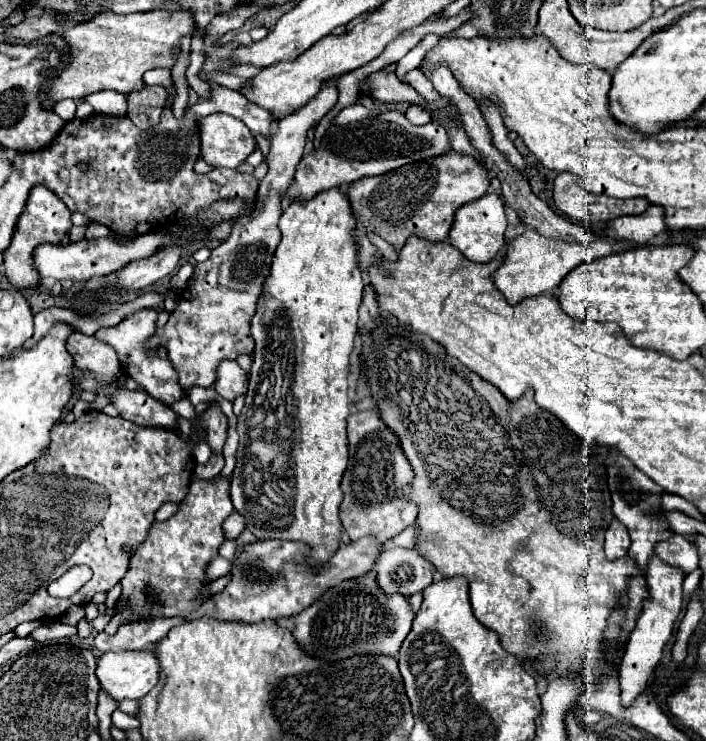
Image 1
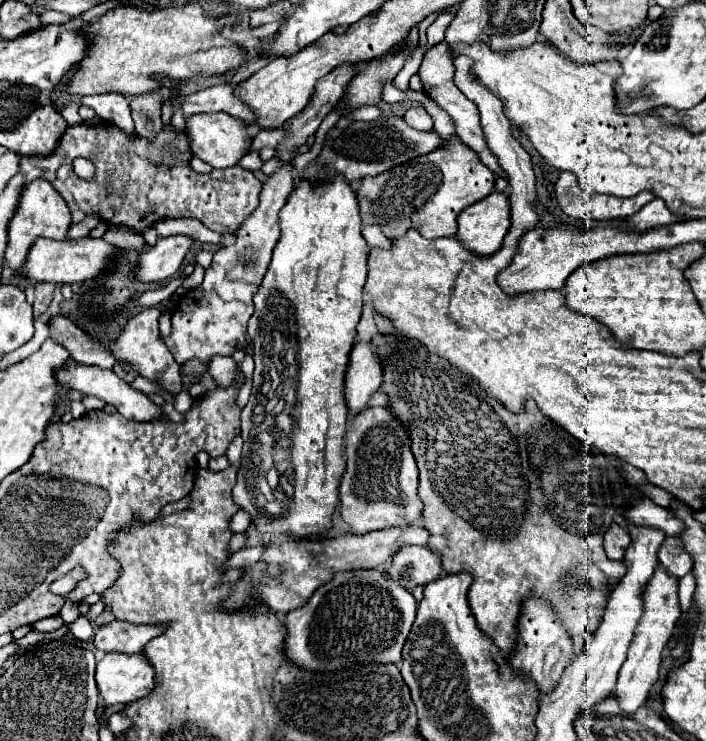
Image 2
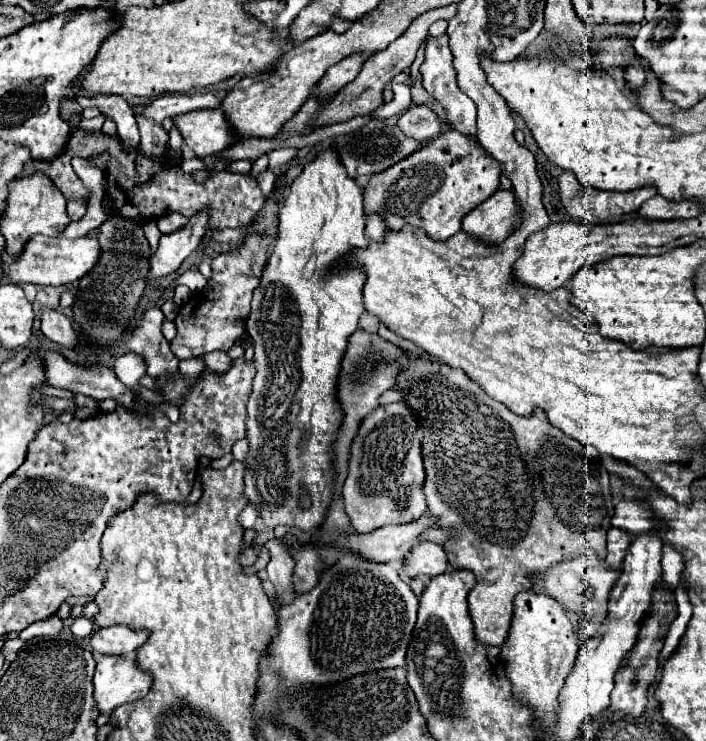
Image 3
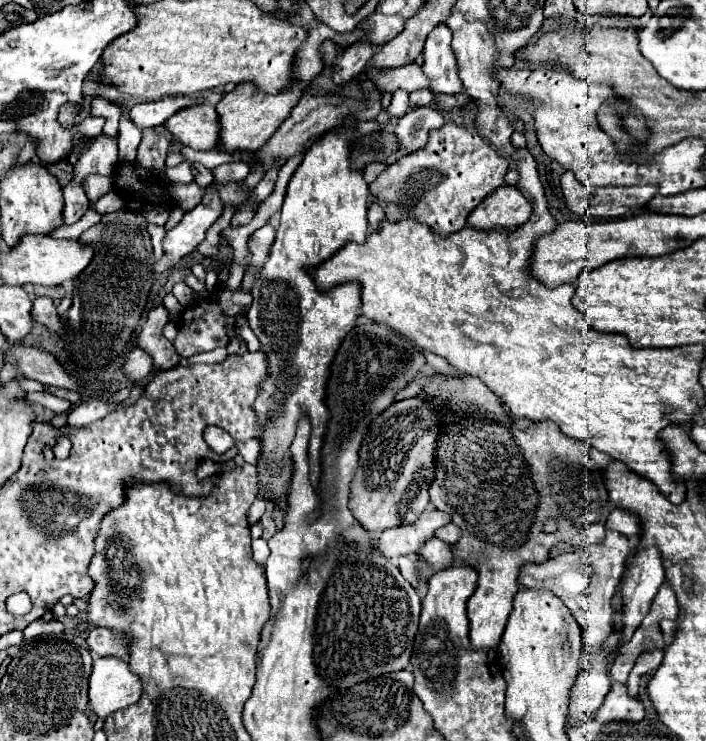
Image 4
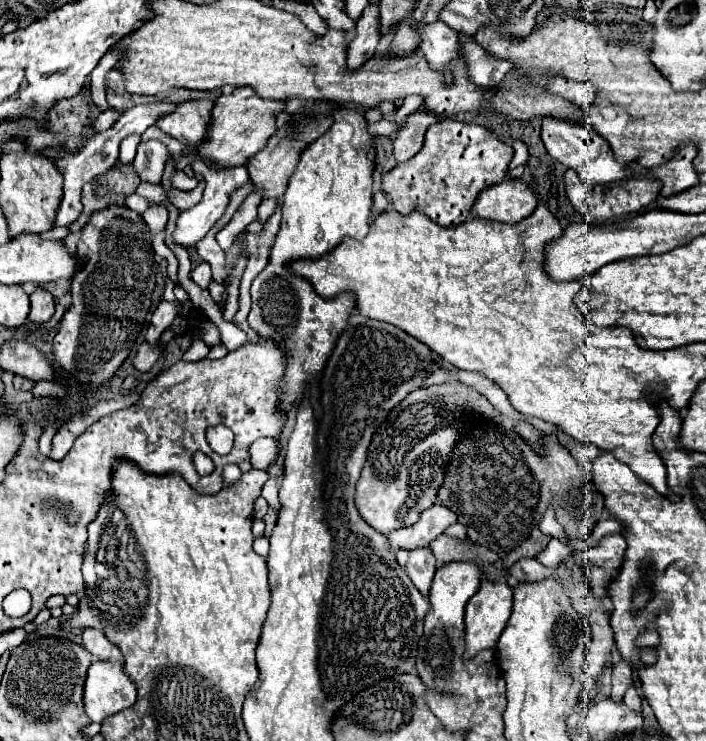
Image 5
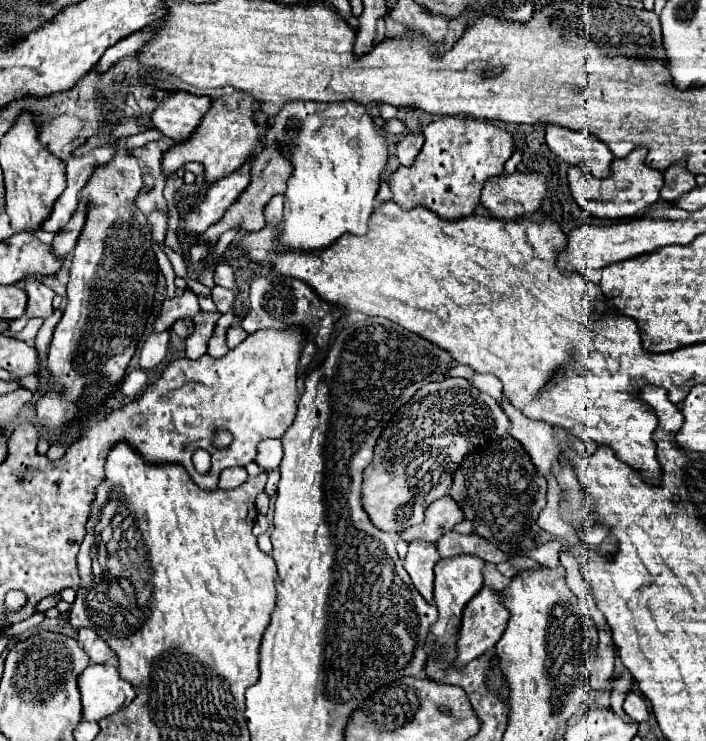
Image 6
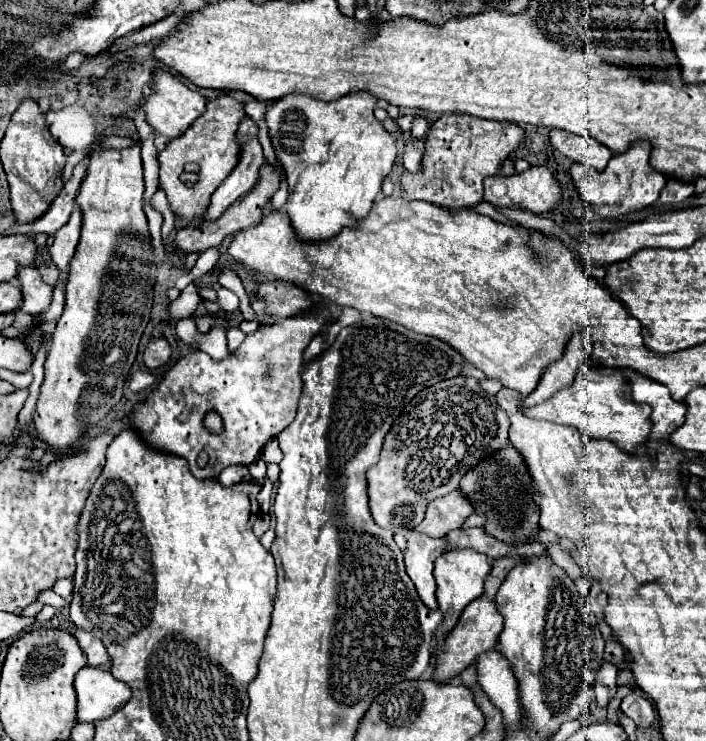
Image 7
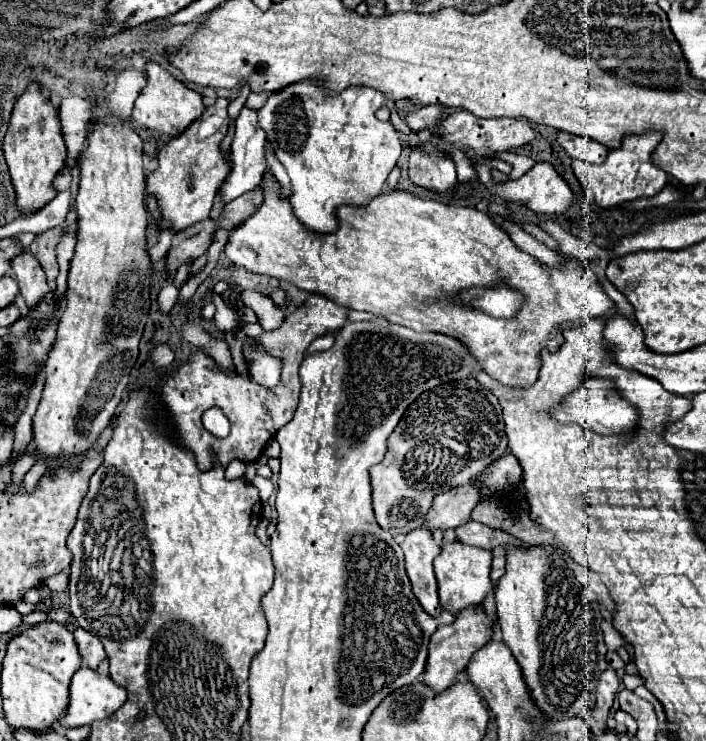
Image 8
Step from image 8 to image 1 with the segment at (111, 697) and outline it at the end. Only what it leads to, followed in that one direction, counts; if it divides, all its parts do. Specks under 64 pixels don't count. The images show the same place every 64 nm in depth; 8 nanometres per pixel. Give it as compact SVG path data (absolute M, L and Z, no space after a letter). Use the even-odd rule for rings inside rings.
M152 650L108 652L98 660L96 676L102 690L116 702L122 702L144 698L156 686L158 670Z

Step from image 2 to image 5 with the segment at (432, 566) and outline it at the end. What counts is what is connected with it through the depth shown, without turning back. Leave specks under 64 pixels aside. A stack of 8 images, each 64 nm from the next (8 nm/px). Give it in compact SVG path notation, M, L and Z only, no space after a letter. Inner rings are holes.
M446 534L432 540L430 550L438 558L438 564L446 564L446 562L454 562L454 560L466 562L468 558L472 558L472 562L480 562L480 564L500 562L500 556L496 552L492 552L490 548L474 544L468 538L458 540L458 538L452 538L452 536L446 536Z

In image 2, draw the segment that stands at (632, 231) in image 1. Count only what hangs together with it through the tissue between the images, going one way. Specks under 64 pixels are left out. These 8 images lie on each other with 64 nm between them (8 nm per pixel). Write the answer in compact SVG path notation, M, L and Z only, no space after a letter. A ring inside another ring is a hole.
M654 198L640 212L632 214L628 218L626 226L632 228L632 230L636 230L636 232L646 232L650 228L660 228L660 226L666 226L666 224L674 224L680 218L684 218L684 216L672 214L670 208L660 198Z

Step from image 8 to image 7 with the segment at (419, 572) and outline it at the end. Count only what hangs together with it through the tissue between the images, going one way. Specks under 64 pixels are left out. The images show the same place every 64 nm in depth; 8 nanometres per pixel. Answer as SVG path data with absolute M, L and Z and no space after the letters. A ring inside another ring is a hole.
M412 532L406 544L406 550L404 550L406 572L412 578L420 600L430 610L438 610L432 564L434 564L434 558L438 558L442 552L444 552L444 542L424 536L422 532Z

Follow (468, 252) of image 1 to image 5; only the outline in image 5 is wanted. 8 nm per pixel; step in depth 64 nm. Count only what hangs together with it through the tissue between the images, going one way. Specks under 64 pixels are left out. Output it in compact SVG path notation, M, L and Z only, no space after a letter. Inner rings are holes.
M506 178L482 190L472 214L478 218L516 224L528 218L538 206L538 196L526 178Z

